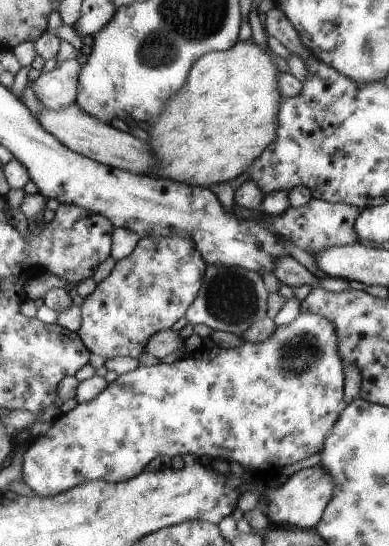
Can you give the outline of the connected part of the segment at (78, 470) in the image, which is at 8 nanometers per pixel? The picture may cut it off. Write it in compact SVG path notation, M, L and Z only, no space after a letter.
M301 312L291 324L277 327L275 332L260 344L244 342L235 348L220 348L215 345L209 350L203 347L198 351L187 353L173 364L141 365L132 372L119 375L117 380L111 382L99 396L79 403L69 412L63 412L51 423L51 428L46 434L32 438L28 442L23 456L22 480L41 497L57 496L57 494L67 493L67 490L74 489L75 486L82 485L84 481L105 480L113 483L130 481L131 478L142 474L143 470L146 470L146 467L159 457L159 454L168 455L171 458L177 455L195 454L195 456L211 456L213 460L222 459L228 463L238 462L241 467L259 471L265 478L270 479L272 475L277 476L281 468L309 458L323 449L326 439L334 429L335 422L339 421L343 410L348 406L344 400L344 381L343 358L339 354L338 328L325 316Z

